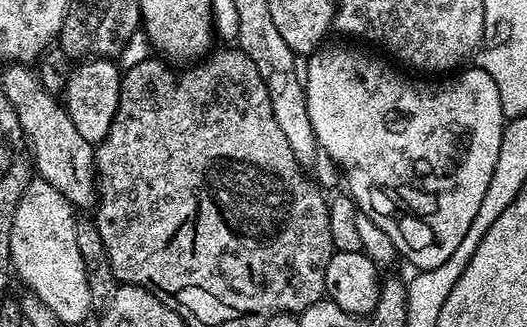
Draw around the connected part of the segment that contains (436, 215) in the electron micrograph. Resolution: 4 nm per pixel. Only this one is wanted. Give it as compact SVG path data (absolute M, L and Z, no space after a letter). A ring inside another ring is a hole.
M336 45L333 49L328 48L321 47L307 58L308 73L306 72L304 82L310 123L314 127L317 146L323 152L325 149L340 164L340 169L348 180L347 192L355 201L359 212L365 213L378 227L386 231L386 235L393 241L396 252L401 258L404 256L410 264L416 265L412 267L417 270L433 269L441 263L446 263L446 259L454 255L454 247L462 243L466 231L470 231L470 223L474 223L474 215L478 215L478 207L482 203L482 198L486 196L486 187L490 187L490 177L494 175L494 163L498 163L498 151L502 147L502 135L506 124L502 111L502 99L498 99L498 86L494 84L494 79L490 79L490 75L479 67L473 67L473 69L464 67L455 75L448 75L443 79L415 81L414 78L407 77L412 75L401 71L391 60L383 56L375 57L374 54L367 53L364 49L355 49L352 45Z

